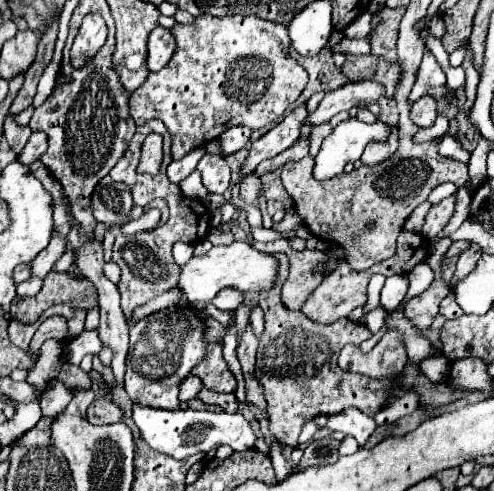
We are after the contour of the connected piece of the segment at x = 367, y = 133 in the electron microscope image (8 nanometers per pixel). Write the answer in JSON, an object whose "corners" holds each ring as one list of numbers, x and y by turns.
{"corners":[[357,118,341,122,323,140,323,146,315,158,313,176,317,180,327,180,341,174,347,162,355,162,361,158,369,142,387,142,389,134,391,126,381,120,373,124,365,124]]}

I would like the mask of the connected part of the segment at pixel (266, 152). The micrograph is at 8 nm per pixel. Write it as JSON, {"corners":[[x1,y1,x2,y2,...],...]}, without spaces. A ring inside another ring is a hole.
{"corners":[[299,104,293,112,289,112,275,128,271,128,265,136,261,136,257,142,251,144,251,152,249,152,249,158,247,162,243,164,243,174,251,174,257,164,261,160,267,160,267,158,273,158,277,156,279,152,291,148,299,134,301,134,301,126,303,126,303,120,305,120,305,114,307,114,307,106,305,104]]}

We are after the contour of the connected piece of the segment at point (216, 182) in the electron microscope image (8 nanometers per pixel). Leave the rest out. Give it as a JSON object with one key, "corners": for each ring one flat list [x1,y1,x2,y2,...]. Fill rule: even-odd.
{"corners":[[205,154,197,166,197,170,201,172,203,184,211,194,223,194,229,188,229,166,225,162,225,158,213,156,213,154]]}

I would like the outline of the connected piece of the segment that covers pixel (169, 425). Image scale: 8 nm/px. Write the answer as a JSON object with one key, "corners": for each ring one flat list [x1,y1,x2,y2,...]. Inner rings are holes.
{"corners":[[133,406,133,420,137,428,141,430,143,440,147,442,149,448,163,452,175,460,183,460,193,454,207,454,211,448,217,446,231,446,235,452,245,452,253,448,255,444,255,432,251,424,245,420,243,414,229,414,229,412,209,412,209,410,155,410,147,406]]}

